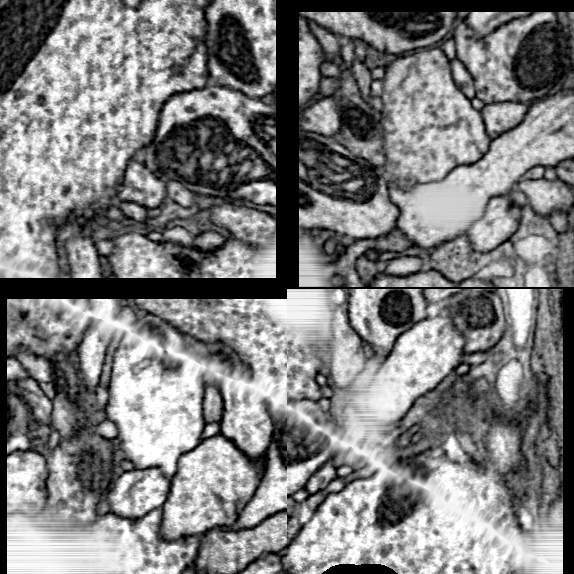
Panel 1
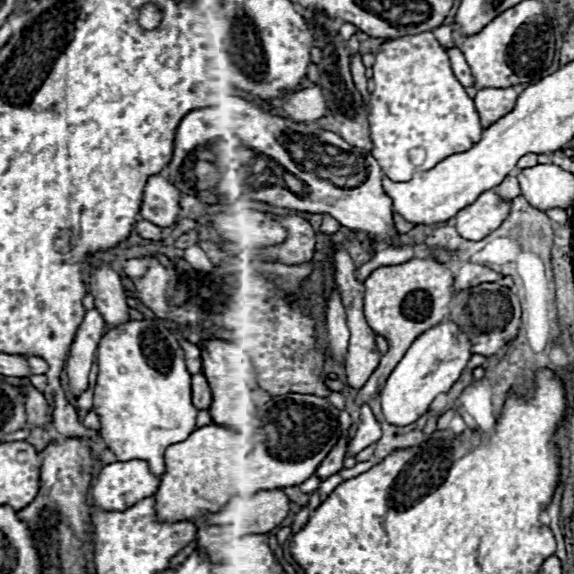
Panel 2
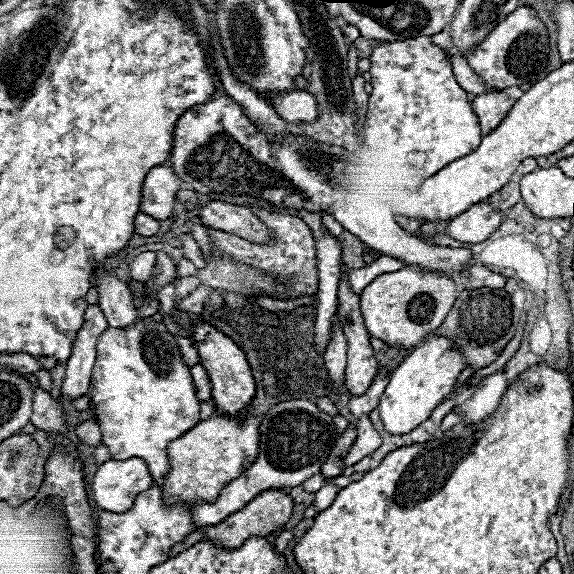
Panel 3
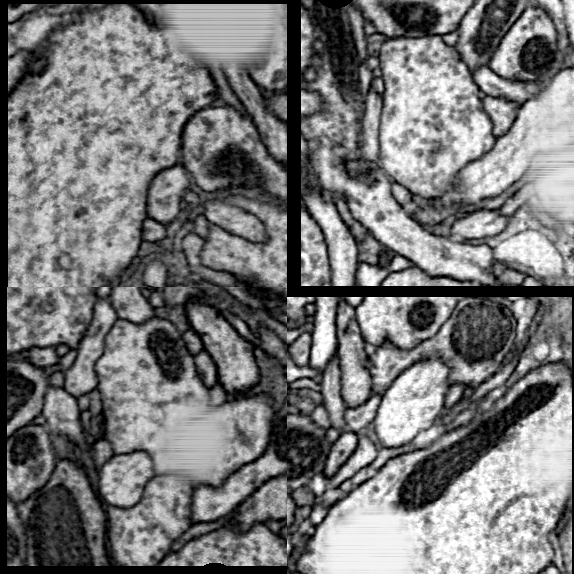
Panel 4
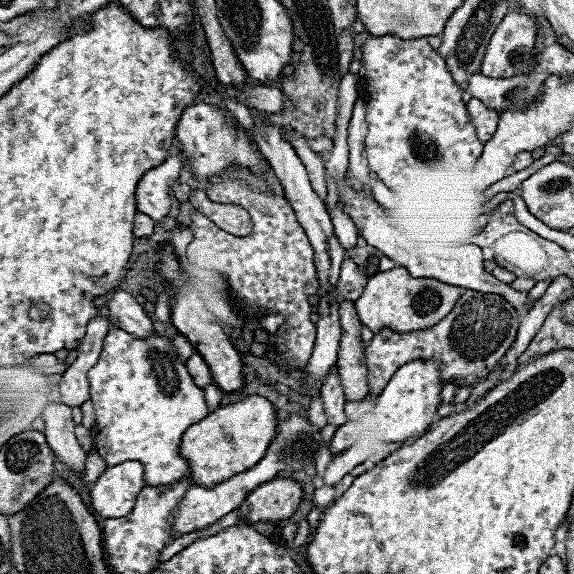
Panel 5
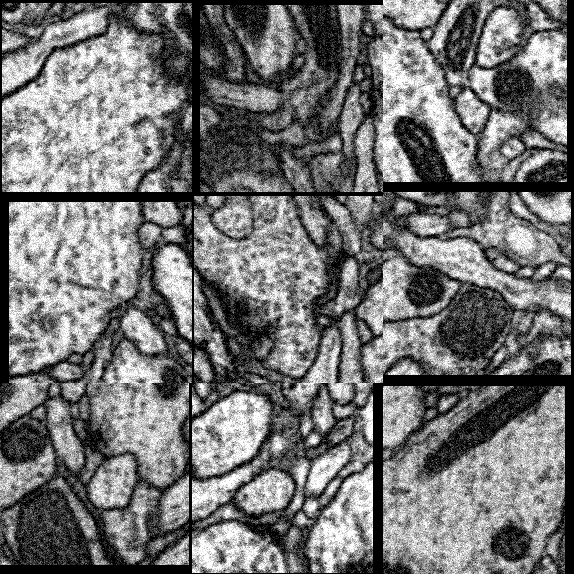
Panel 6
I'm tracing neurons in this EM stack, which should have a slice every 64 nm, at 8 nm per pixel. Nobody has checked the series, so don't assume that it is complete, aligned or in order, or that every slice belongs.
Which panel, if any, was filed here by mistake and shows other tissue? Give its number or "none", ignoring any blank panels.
none

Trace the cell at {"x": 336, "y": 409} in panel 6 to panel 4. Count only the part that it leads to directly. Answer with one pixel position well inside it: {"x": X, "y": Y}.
{"x": 356, "y": 418}

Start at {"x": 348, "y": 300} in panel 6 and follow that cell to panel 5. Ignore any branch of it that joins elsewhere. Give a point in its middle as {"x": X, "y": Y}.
{"x": 352, "y": 284}

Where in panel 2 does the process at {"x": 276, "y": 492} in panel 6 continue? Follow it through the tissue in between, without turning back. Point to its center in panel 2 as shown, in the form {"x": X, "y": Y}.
{"x": 267, "y": 509}

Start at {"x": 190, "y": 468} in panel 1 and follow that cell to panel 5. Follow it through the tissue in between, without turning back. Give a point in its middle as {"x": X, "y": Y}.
{"x": 234, "y": 438}

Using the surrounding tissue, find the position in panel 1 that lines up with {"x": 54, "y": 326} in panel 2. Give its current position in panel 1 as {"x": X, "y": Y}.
{"x": 66, "y": 335}

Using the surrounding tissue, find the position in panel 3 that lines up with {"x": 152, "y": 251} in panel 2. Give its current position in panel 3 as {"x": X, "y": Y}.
{"x": 152, "y": 246}

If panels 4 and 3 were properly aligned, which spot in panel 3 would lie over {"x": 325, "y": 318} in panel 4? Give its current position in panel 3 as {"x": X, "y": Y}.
{"x": 327, "y": 309}

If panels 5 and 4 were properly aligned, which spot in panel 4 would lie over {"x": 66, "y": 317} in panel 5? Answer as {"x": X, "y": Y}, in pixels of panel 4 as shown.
{"x": 73, "y": 308}

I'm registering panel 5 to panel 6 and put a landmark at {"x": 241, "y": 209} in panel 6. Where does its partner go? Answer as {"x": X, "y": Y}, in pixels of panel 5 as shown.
{"x": 238, "y": 205}

